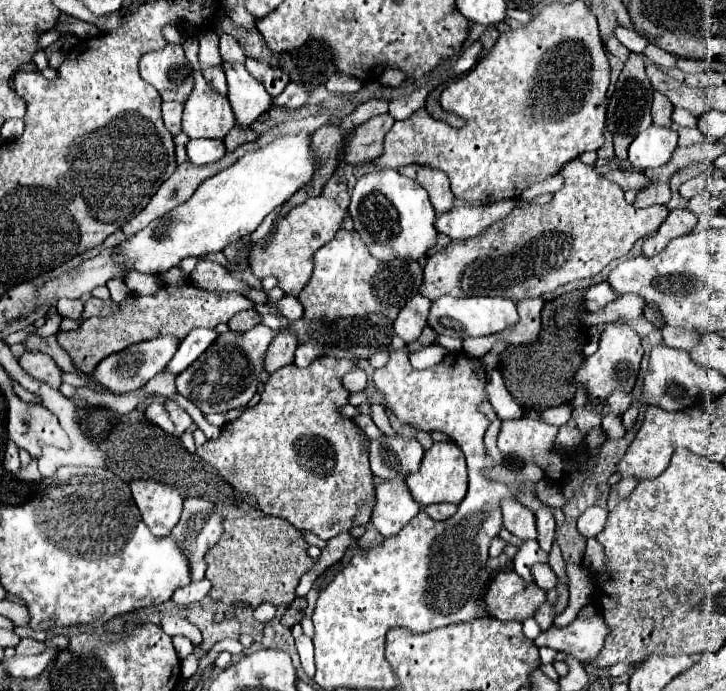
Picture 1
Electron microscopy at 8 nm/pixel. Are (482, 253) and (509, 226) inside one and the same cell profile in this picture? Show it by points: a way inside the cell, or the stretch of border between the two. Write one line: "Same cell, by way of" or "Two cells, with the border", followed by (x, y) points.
Same cell, by way of (498, 253)

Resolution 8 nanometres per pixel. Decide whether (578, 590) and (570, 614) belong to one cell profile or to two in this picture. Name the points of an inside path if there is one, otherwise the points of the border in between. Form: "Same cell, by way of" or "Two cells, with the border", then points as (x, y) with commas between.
Same cell, by way of (575, 601)

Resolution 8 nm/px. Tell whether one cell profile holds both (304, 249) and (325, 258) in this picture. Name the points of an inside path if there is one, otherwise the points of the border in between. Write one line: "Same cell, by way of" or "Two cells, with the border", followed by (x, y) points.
Two cells, with the border (309, 281), (311, 280), (313, 275), (314, 257), (317, 253), (317, 250), (320, 250), (325, 244), (327, 244), (327, 242), (330, 242), (337, 233)

